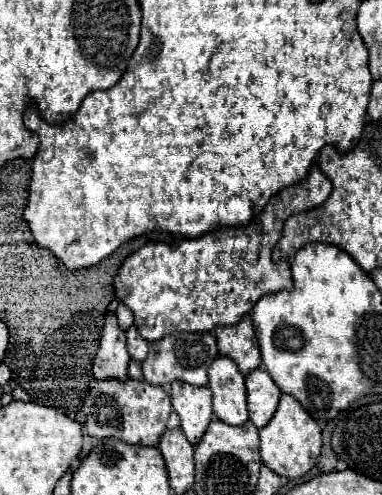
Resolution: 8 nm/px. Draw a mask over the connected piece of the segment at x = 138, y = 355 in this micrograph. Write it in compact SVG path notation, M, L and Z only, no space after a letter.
M134 326L126 332L126 336L128 336L128 352L130 352L132 360L142 362L148 356L148 346L150 344L146 344L146 340L142 340L142 336L138 336Z

